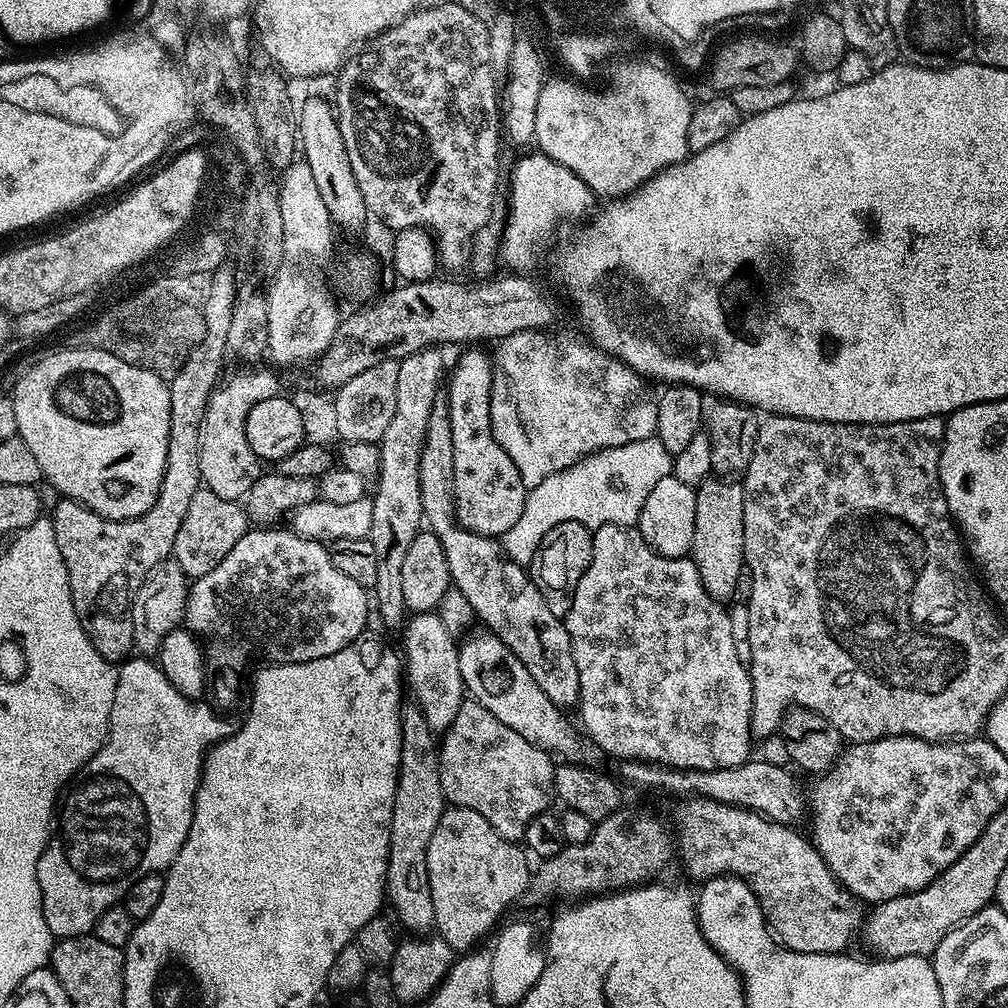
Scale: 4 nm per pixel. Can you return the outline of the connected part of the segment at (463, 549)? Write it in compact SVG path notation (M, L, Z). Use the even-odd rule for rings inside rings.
M437 398L434 402L434 410L430 410L430 422L426 426L426 442L422 446L422 458L420 459L420 489L422 490L422 510L424 511L423 523L427 525L434 535L436 535L442 542L442 550L446 550L446 562L450 566L450 574L452 575L452 584L455 591L464 595L469 609L474 613L477 621L481 620L485 624L487 631L491 635L497 636L507 648L515 654L522 662L522 666L526 666L526 670L530 670L530 678L534 678L534 682L538 682L538 686L542 686L542 694L546 694L546 698L550 698L550 702L554 702L560 707L561 710L569 710L568 708L575 709L580 703L580 687L578 686L578 666L574 662L574 650L570 642L570 634L566 630L563 619L554 615L550 611L550 606L546 606L546 598L542 598L540 593L540 586L536 583L535 579L528 576L521 565L514 563L514 561L505 558L502 555L502 548L493 537L479 536L473 532L468 532L466 529L461 528L456 522L456 498L452 495L454 490L454 434L451 430L450 414L448 413L447 399Z

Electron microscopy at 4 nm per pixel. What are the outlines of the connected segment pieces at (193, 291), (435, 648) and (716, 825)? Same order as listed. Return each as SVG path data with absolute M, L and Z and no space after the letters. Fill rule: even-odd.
M207 271L194 274L172 272L160 276L145 288L138 289L133 296L110 305L85 328L78 329L71 343L77 348L106 350L122 358L122 362L150 370L171 382L204 337L204 307L209 279Z
M421 612L413 615L405 623L402 629L404 635L404 652L402 648L402 660L406 665L406 684L412 687L411 699L417 708L422 710L426 722L437 734L443 734L448 727L454 722L454 714L458 714L458 706L466 698L466 689L462 682L462 670L458 670L458 640L455 640L453 629L446 627L442 618L435 612Z
M692 798L681 804L684 805L680 808L680 846L677 846L676 852L690 877L696 882L724 875L747 880L758 898L769 931L790 950L802 954L830 954L843 953L847 949L844 947L851 942L852 935L862 928L861 905L852 893L840 887L836 875L826 866L816 845L805 835L803 837L796 832L795 827L780 824L738 805L720 804L703 798Z

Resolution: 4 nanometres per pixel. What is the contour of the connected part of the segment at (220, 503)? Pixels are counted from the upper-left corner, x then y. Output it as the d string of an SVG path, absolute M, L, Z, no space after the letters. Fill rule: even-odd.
M202 486L191 500L190 510L186 510L186 518L182 518L182 526L178 526L178 538L174 538L172 547L174 562L189 578L210 574L210 570L234 550L238 538L242 538L249 528L248 515L237 501L218 498L218 494Z

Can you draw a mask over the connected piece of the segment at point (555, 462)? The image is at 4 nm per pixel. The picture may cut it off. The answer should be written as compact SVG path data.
M544 330L510 334L495 345L492 360L490 418L496 441L510 454L525 489L537 488L546 478L602 448L638 442L656 435L656 402L649 381L618 358L603 352L587 339L547 336Z

